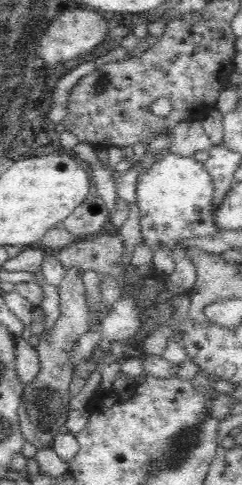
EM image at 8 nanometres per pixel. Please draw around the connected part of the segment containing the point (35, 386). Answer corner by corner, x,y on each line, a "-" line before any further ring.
68,268
66,276
59,284
60,314
54,327
39,335
37,351
40,359
40,370
37,379
23,388
18,414
21,433
25,440
34,444
38,450
50,448
52,439
56,438
58,428
66,422
71,395
68,386
73,380
74,366
68,356
78,339
89,330
88,305
86,304
85,286
82,280
83,271
79,268

